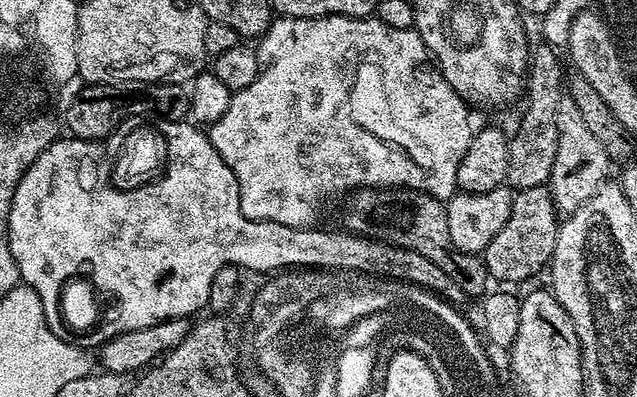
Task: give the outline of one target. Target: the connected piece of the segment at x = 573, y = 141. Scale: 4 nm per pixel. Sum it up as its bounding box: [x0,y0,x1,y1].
[546,97,610,212]

